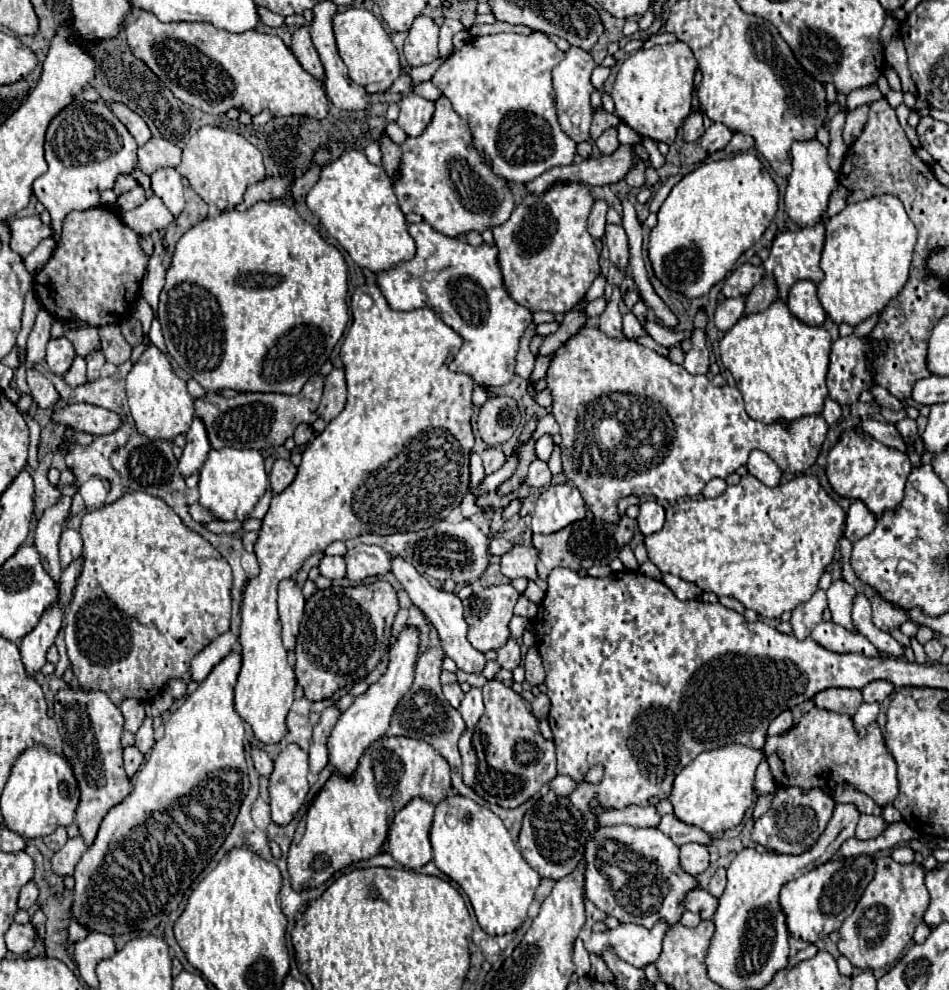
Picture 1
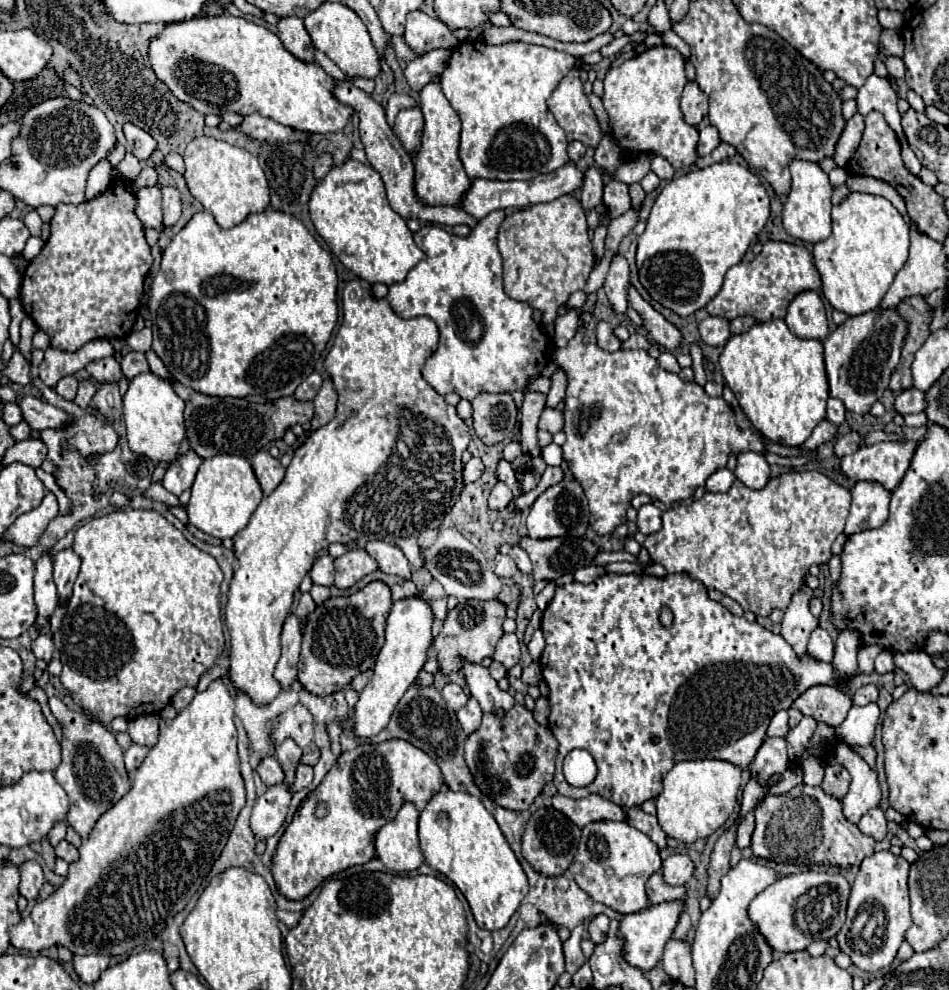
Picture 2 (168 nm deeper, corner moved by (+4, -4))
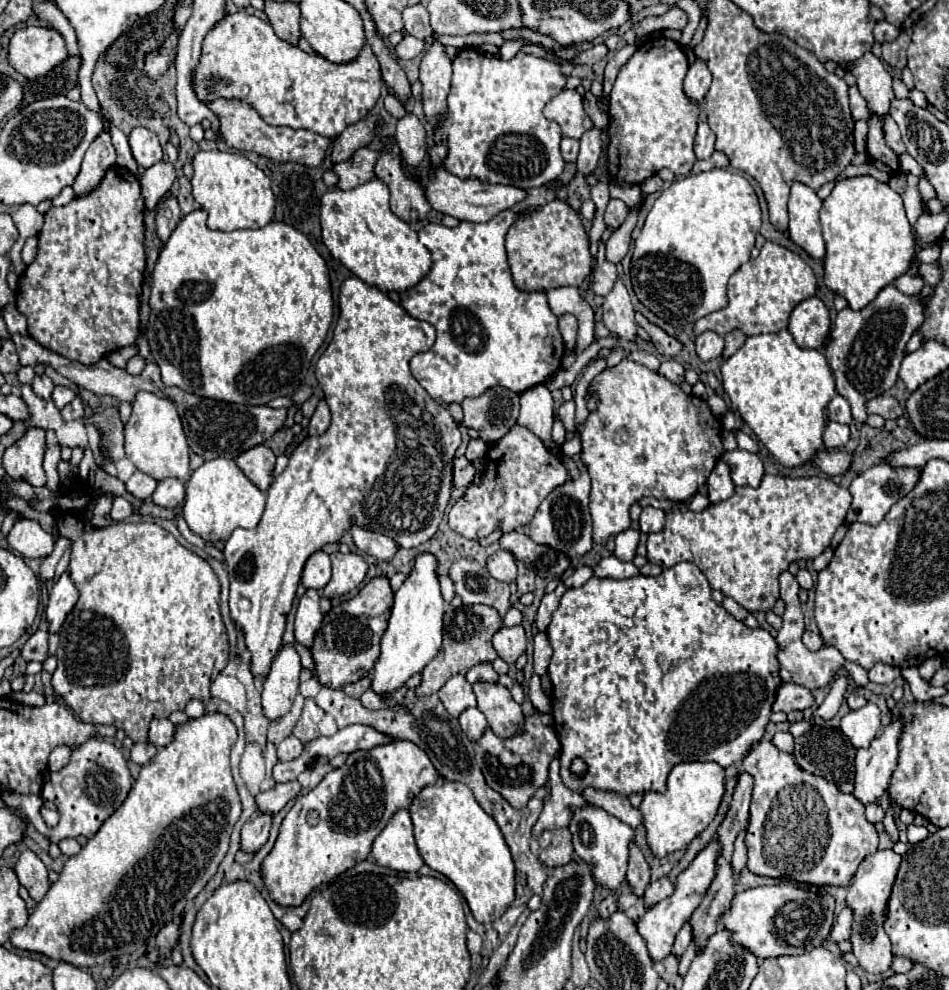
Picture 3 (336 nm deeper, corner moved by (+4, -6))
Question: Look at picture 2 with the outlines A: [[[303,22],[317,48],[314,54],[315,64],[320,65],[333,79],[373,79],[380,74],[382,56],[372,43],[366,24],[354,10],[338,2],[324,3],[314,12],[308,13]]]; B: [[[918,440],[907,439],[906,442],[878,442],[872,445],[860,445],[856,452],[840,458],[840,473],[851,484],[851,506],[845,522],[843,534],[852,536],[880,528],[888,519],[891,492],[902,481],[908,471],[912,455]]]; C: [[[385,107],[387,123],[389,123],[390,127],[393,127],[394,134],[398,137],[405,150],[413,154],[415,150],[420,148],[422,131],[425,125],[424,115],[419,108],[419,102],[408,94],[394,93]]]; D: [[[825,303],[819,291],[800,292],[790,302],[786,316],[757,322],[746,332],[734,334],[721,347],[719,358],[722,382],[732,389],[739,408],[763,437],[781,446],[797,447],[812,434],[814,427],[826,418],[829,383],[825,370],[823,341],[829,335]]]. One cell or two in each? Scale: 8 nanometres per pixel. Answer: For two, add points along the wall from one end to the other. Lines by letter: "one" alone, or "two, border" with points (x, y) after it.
A: two, border (317, 49), (333, 63), (347, 78)
B: two, border (851, 484), (863, 481), (875, 482), (890, 493)
C: two, border (418, 106), (402, 108), (396, 114), (392, 123), (393, 126)
D: two, border (783, 319), (787, 327), (800, 337), (822, 341)

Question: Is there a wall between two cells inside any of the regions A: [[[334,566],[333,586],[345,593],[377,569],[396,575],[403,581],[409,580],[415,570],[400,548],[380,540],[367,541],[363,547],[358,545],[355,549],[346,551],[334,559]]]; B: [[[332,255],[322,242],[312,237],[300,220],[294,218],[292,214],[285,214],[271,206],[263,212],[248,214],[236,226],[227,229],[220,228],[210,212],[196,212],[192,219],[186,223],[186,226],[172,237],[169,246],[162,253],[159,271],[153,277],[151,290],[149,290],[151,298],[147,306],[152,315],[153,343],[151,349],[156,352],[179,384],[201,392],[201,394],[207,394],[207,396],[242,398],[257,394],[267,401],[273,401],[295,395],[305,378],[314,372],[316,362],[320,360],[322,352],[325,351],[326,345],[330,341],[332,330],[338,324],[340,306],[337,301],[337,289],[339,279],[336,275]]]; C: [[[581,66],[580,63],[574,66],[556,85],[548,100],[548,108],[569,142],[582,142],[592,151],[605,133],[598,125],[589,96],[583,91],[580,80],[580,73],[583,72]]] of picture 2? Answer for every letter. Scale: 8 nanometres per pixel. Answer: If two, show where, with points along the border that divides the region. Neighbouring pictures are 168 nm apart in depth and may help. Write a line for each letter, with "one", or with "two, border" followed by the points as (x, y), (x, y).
A: two, border (364, 547), (365, 551), (377, 563), (379, 568)
B: one
C: one

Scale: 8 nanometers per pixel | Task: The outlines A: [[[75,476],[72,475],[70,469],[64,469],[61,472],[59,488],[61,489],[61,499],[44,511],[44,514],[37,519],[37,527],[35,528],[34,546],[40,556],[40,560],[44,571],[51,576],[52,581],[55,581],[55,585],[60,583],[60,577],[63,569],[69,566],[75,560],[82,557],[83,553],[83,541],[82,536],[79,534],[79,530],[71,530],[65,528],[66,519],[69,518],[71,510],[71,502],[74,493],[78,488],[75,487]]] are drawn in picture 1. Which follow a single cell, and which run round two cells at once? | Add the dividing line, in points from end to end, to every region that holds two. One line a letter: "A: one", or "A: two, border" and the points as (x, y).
A: two, border (65, 528), (61, 532), (58, 543), (59, 564), (63, 568)

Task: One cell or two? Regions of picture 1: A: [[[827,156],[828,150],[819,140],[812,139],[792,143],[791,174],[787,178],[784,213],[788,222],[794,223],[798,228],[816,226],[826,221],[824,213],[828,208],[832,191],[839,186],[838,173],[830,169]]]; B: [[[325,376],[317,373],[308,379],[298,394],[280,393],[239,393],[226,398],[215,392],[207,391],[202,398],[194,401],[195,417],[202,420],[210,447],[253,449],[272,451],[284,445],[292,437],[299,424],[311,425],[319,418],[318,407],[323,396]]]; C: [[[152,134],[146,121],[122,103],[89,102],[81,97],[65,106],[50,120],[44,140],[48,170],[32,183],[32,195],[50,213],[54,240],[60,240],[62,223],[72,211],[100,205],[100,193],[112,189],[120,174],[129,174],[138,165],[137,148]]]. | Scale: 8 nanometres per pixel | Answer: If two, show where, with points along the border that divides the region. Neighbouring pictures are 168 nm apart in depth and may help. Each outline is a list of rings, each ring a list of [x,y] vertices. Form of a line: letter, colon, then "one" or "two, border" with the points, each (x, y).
A: one
B: one
C: two, border (109, 105), (113, 115), (131, 134), (138, 146)

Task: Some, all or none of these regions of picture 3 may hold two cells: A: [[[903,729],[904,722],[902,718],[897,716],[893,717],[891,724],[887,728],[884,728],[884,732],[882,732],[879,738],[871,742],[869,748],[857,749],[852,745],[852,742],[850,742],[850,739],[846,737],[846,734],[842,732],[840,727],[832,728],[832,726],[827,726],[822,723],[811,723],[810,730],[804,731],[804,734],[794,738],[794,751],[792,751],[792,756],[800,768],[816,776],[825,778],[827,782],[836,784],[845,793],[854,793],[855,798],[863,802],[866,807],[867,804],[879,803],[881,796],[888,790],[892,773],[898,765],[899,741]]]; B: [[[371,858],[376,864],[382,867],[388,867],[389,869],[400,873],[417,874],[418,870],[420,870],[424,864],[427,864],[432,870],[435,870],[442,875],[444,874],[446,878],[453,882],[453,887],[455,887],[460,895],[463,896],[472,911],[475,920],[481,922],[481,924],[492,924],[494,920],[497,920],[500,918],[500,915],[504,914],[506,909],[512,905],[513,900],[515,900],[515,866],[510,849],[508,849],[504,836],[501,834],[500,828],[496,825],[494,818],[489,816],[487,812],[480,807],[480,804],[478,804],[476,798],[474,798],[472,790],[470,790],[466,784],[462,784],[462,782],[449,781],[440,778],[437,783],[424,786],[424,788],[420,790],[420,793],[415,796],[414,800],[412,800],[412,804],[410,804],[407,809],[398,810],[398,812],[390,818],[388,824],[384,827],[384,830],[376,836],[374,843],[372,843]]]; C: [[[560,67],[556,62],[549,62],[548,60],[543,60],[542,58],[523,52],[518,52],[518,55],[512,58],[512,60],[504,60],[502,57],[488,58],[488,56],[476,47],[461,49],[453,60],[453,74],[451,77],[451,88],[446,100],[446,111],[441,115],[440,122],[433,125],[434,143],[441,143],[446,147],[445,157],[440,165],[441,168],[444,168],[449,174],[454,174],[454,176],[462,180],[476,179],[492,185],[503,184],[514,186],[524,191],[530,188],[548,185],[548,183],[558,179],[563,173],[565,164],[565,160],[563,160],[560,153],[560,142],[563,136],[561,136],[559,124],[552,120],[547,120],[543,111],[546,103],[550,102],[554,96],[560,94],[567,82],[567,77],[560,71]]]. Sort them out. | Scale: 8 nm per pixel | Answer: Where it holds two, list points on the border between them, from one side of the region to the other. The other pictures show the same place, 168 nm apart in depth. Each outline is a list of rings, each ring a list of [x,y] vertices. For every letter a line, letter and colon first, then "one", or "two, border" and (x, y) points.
A: two, border (857, 749), (854, 756), (853, 792)
B: two, border (407, 809), (411, 817), (417, 850), (425, 863)
C: one

